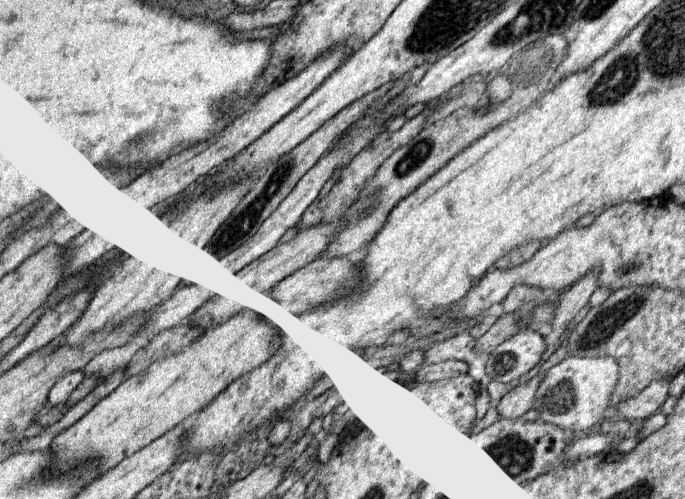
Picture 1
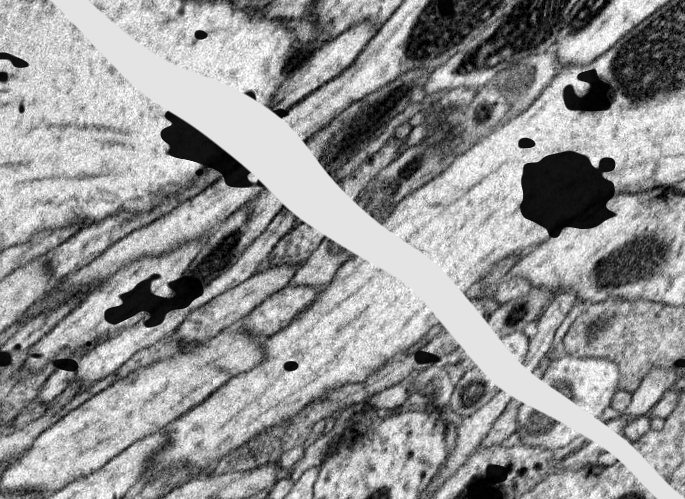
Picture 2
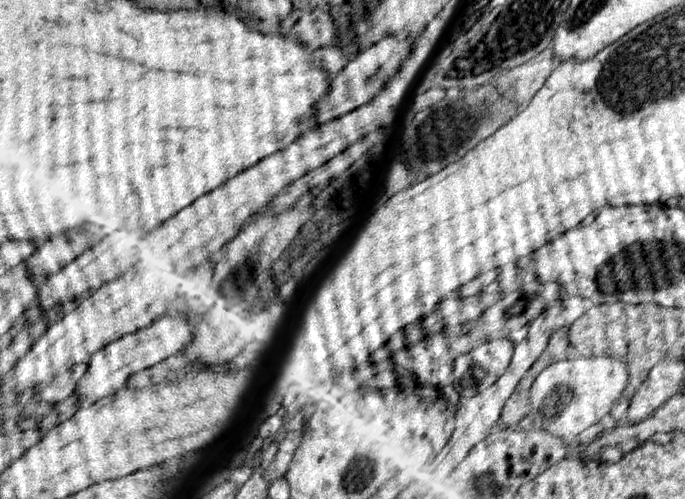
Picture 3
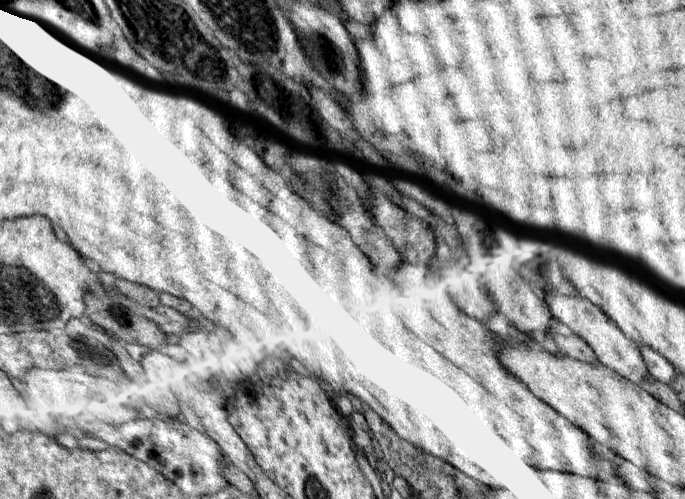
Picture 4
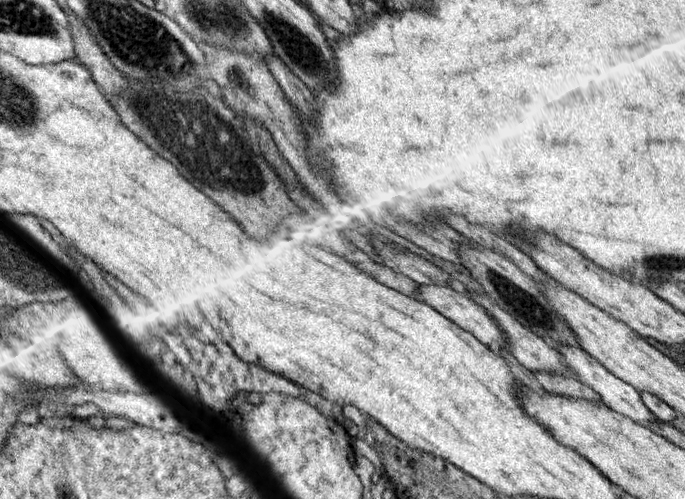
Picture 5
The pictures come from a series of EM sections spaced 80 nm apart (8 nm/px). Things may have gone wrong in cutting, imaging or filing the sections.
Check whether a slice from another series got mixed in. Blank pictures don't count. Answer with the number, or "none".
none

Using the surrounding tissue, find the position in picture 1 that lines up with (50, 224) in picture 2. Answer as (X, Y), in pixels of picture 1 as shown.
(41, 230)

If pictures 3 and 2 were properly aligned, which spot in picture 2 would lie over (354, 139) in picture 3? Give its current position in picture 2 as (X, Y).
(336, 106)

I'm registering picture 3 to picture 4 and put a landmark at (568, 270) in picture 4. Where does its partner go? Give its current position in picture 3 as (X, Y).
(150, 313)

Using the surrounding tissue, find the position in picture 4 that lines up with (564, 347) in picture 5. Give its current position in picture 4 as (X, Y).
(575, 308)

